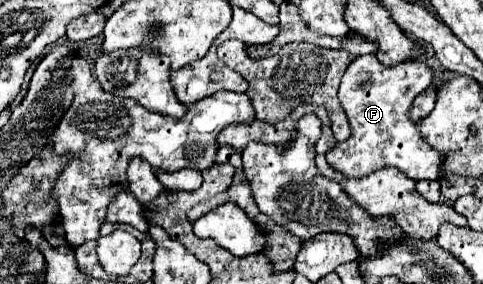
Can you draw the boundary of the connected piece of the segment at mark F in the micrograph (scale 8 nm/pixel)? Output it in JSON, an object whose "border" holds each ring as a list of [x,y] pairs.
{"border":[[[375,55],[357,57],[345,71],[339,87],[339,101],[345,109],[353,135],[337,143],[325,157],[347,177],[369,175],[379,167],[399,167],[413,181],[439,179],[445,155],[431,147],[415,123],[409,119],[409,107],[413,99],[431,87],[433,69],[421,59],[399,63],[395,67],[383,67]]]}

